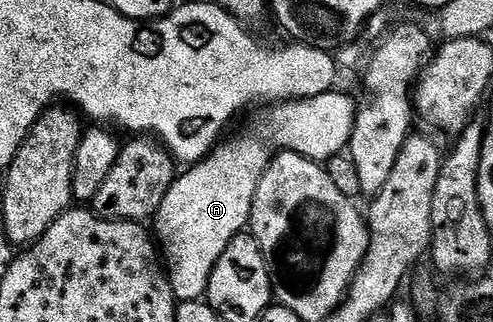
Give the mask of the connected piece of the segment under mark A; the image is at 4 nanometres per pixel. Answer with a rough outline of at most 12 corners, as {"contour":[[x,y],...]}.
{"contour":[[356,101],[275,104],[172,187],[152,219],[175,301],[200,301],[249,226],[276,151],[325,163]]}

